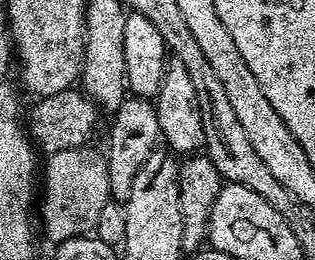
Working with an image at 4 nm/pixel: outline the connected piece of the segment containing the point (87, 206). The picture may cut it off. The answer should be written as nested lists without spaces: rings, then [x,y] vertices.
[[[82,146],[73,149],[67,149],[63,151],[59,151],[57,153],[53,153],[46,157],[47,164],[43,166],[43,172],[45,168],[45,199],[40,199],[39,208],[41,204],[41,218],[43,220],[43,232],[47,236],[48,240],[51,241],[51,244],[58,244],[63,241],[66,241],[67,238],[88,235],[92,233],[98,224],[99,216],[101,215],[101,211],[105,204],[111,201],[111,192],[110,192],[110,180],[109,180],[109,172],[108,172],[108,164],[106,157],[99,151],[99,153],[89,150],[89,147]]]

